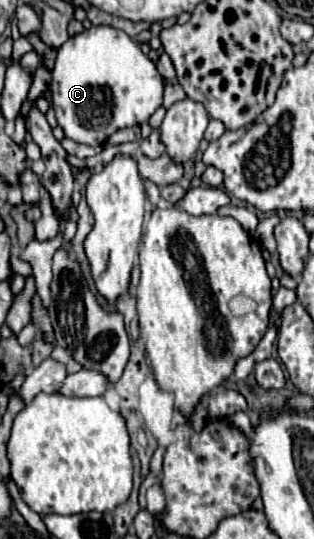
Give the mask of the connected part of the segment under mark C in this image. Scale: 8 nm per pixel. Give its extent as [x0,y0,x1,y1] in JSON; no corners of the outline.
[50,26,164,148]

